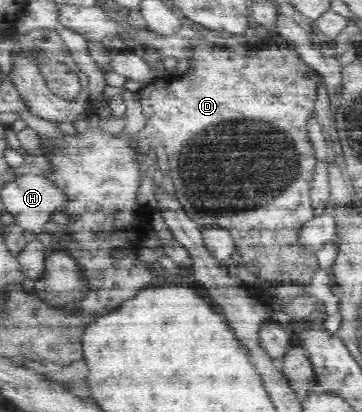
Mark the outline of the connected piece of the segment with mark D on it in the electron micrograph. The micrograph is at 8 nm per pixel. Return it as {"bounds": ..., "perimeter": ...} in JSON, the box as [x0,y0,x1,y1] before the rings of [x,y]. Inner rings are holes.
{"bounds":[138,36,319,285],"perimeter":[[[283,36],[265,41],[261,51],[251,57],[237,53],[229,55],[225,43],[214,46],[199,45],[193,53],[193,69],[189,77],[159,78],[138,91],[141,111],[146,119],[144,129],[138,132],[144,139],[157,139],[164,147],[176,200],[189,217],[197,215],[200,227],[222,227],[233,235],[234,247],[245,267],[255,275],[255,259],[297,259],[299,275],[259,275],[271,283],[307,285],[318,270],[317,259],[303,253],[297,245],[299,229],[313,215],[309,189],[314,185],[315,151],[309,143],[305,123],[315,111],[319,75],[291,50]],[[231,213],[233,219],[223,219]]]}

